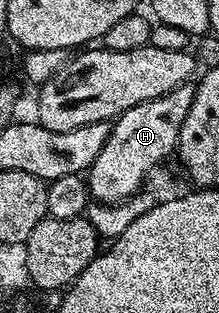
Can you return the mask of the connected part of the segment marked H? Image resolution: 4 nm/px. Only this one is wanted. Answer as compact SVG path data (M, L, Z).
M189 81L162 97L152 98L124 111L113 122L106 145L89 168L86 177L89 194L99 202L118 202L137 192L146 173L177 148L182 122L194 96L196 86Z

